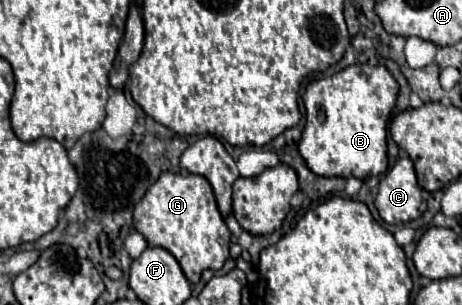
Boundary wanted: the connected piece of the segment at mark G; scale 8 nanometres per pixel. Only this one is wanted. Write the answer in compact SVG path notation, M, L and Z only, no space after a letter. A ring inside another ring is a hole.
M162 172L134 208L134 228L146 238L148 246L168 250L192 284L200 280L204 270L220 270L230 256L230 230L218 212L212 188L204 176Z

